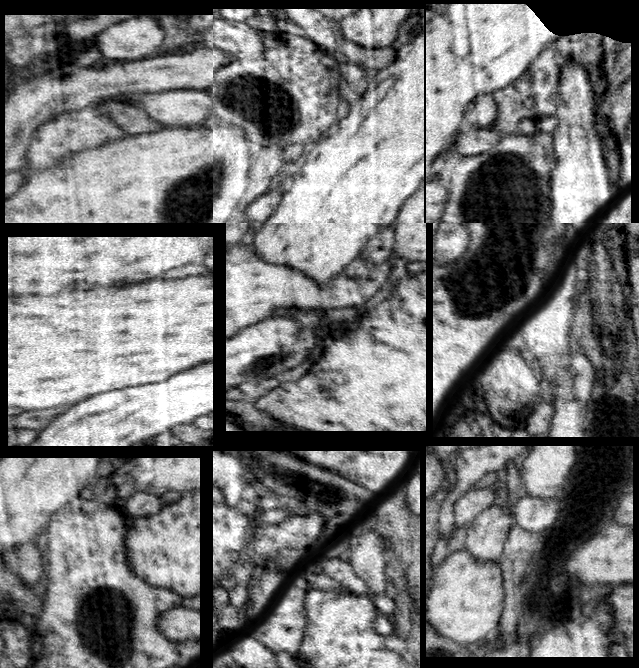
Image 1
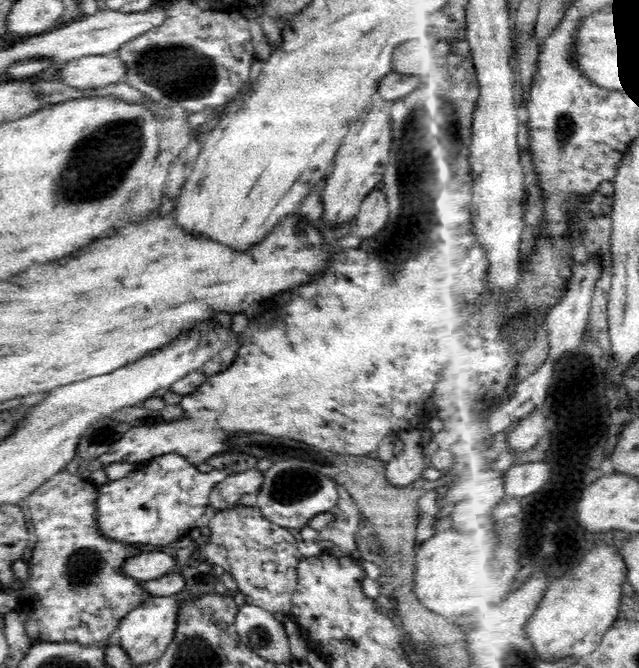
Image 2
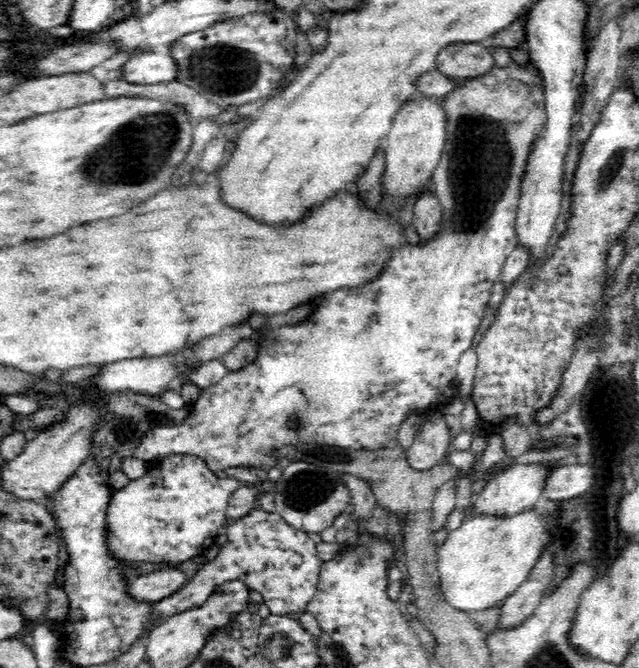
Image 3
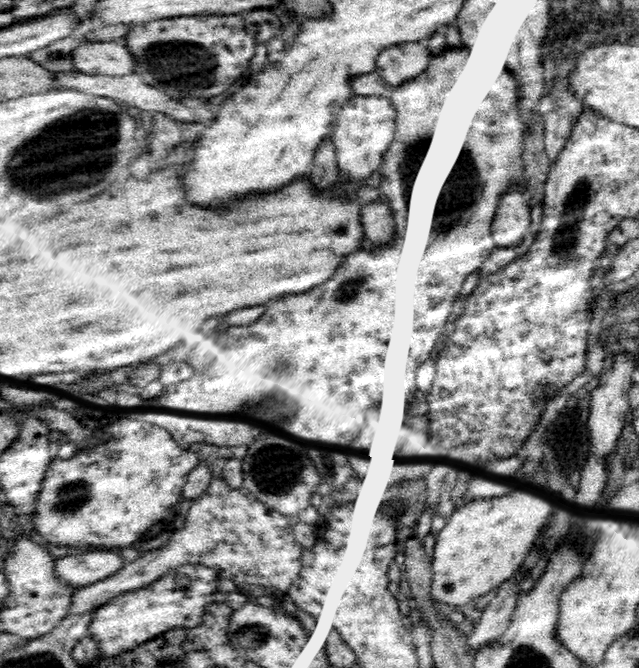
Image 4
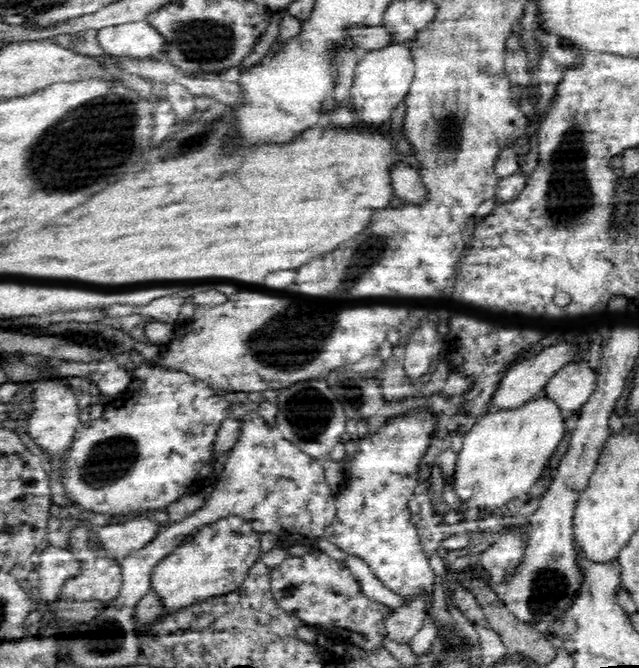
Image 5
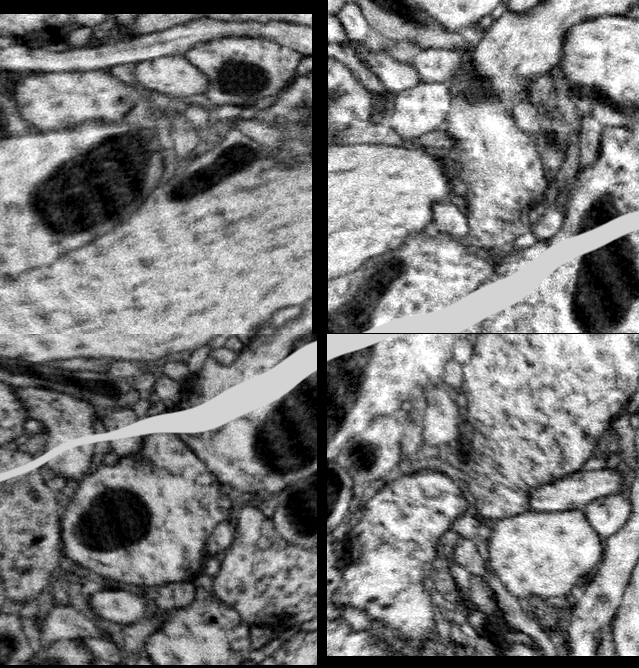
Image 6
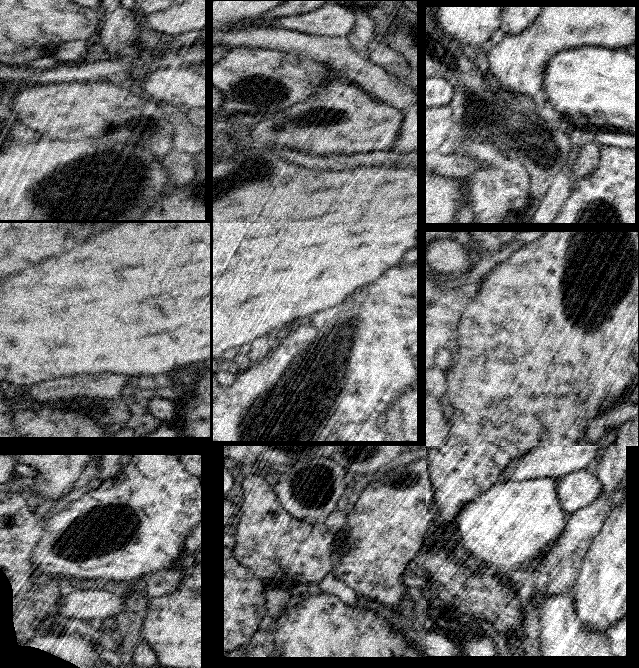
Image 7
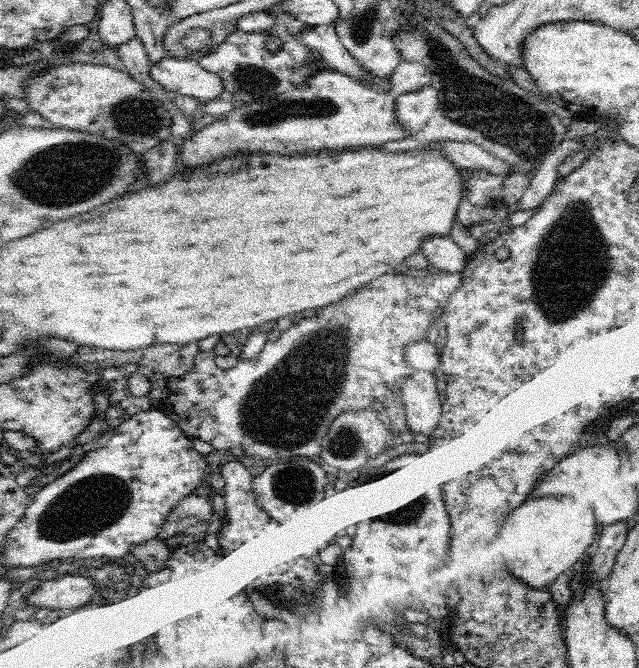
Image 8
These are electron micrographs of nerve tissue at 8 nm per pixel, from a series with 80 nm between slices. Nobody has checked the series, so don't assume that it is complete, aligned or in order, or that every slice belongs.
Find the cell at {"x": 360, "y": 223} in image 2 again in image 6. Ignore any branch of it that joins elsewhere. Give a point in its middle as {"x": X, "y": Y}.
{"x": 449, "y": 219}

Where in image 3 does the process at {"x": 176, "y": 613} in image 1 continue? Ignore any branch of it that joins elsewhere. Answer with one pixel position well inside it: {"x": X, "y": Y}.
{"x": 160, "y": 584}

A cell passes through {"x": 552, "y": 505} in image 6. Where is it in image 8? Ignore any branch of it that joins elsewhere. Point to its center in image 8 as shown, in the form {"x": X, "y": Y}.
{"x": 588, "y": 471}

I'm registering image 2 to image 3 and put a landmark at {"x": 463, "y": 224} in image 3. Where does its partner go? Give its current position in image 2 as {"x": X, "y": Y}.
{"x": 416, "y": 229}

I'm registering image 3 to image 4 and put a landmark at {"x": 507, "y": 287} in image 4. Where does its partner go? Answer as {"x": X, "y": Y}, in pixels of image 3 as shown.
{"x": 534, "y": 275}

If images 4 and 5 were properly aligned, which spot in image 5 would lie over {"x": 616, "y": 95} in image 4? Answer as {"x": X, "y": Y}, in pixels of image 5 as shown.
{"x": 600, "y": 19}

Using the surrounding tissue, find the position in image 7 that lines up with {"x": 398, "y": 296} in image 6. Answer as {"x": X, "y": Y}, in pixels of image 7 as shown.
{"x": 376, "y": 323}

